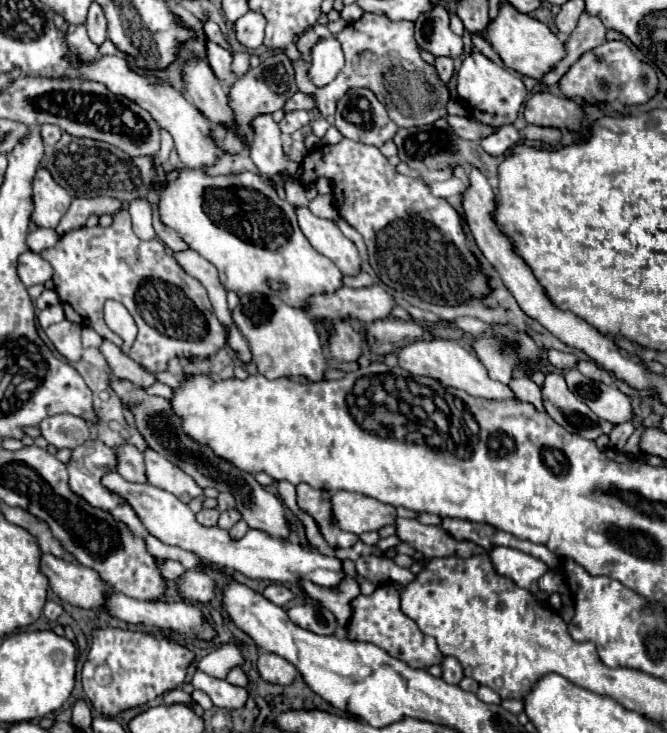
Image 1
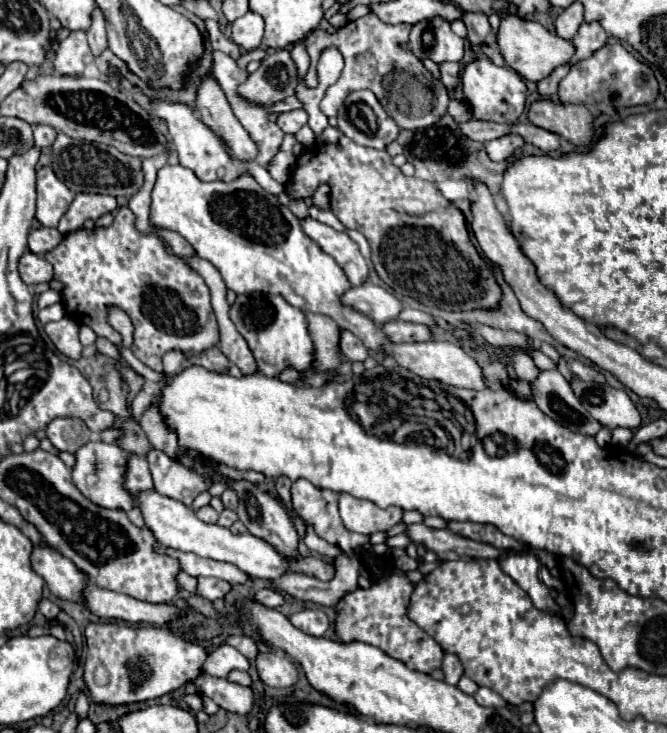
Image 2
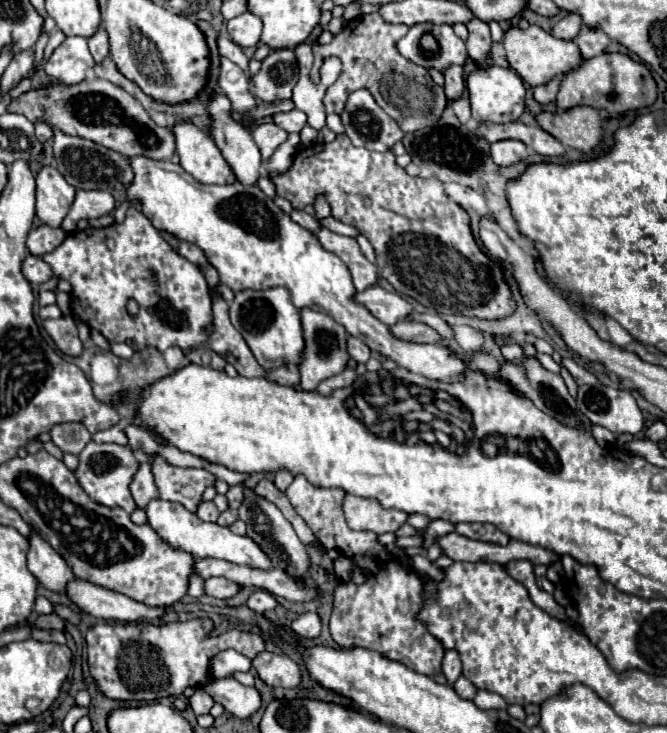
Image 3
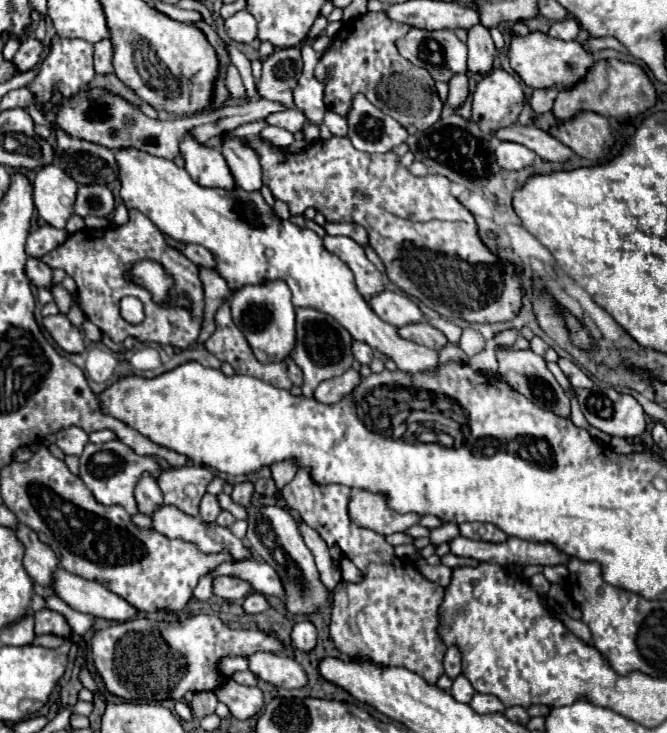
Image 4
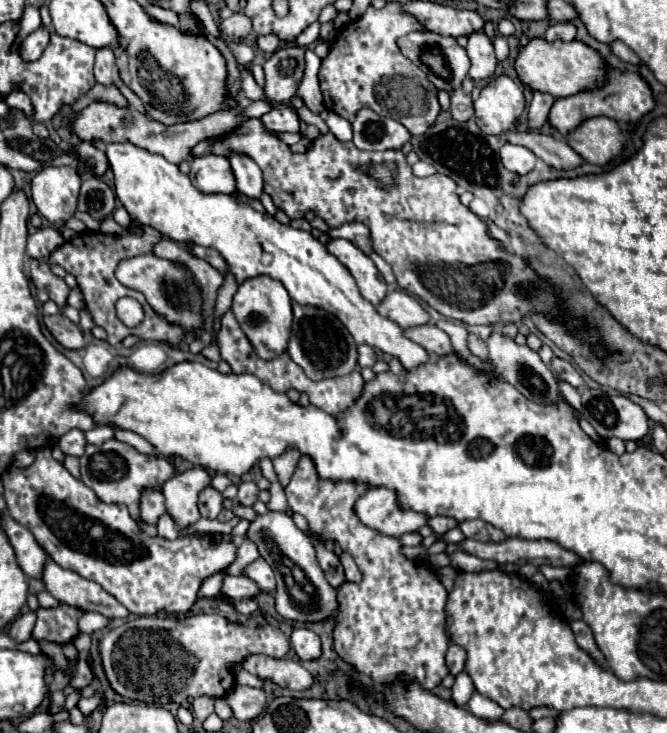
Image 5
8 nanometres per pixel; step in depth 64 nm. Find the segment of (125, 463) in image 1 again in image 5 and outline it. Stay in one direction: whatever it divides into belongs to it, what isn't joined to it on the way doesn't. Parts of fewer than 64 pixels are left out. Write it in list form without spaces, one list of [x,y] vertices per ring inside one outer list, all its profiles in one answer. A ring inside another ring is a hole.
[[[144,492],[144,496],[142,496],[142,522],[156,526],[156,520],[160,520],[160,516],[164,516],[164,512],[166,512],[166,508],[164,508],[162,492]]]

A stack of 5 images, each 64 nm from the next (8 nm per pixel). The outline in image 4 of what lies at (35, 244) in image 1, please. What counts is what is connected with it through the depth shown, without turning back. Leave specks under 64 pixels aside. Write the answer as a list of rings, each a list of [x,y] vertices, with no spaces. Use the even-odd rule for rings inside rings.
[[[40,226],[38,230],[30,232],[26,242],[26,254],[32,258],[42,258],[48,252],[52,252],[56,246],[60,246],[68,238],[66,230],[58,230],[52,226]]]

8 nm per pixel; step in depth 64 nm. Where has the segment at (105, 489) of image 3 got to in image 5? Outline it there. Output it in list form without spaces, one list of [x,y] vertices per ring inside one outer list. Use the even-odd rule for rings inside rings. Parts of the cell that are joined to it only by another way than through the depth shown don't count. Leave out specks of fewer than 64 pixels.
[[[112,438],[102,446],[86,446],[84,456],[80,458],[82,482],[92,488],[102,502],[124,504],[134,520],[140,520],[140,496],[144,490],[162,490],[164,482],[176,476],[174,466],[160,456],[140,454],[136,448]]]

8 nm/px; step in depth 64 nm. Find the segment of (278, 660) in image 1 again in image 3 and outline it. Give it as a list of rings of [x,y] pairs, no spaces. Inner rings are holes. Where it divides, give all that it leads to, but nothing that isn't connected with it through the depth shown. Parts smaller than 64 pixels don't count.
[[[260,652],[252,660],[252,666],[256,668],[258,676],[268,686],[280,686],[280,688],[296,688],[302,680],[300,666],[290,660],[288,656],[280,656],[274,652]]]

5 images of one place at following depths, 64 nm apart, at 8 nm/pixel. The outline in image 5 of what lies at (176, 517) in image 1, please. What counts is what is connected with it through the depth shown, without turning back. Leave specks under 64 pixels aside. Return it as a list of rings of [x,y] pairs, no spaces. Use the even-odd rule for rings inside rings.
[[[164,514],[158,522],[158,536],[166,538],[166,540],[176,540],[178,538],[178,528],[174,526],[174,520],[168,514]]]

